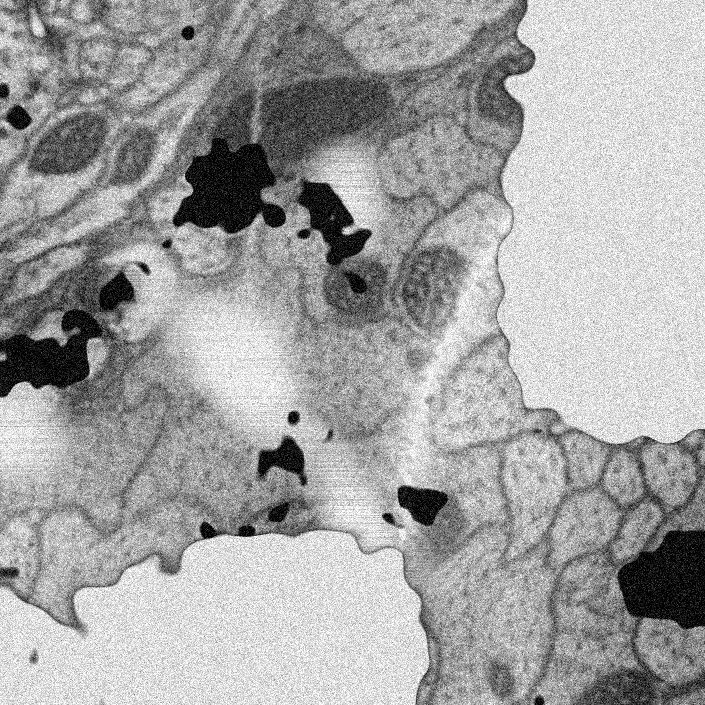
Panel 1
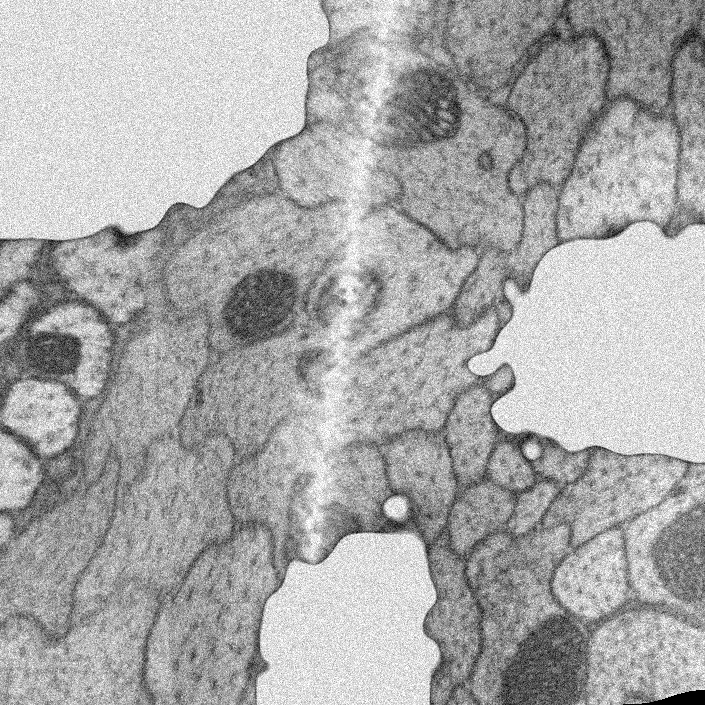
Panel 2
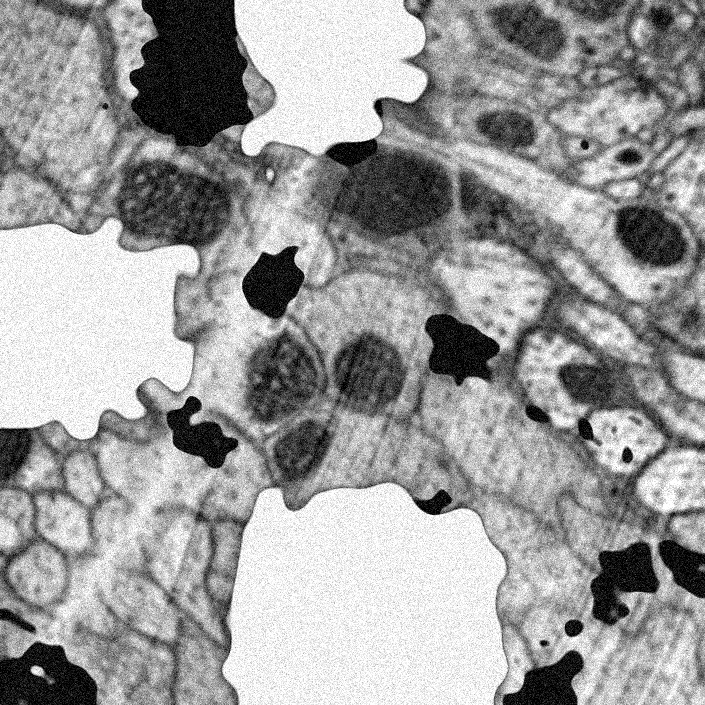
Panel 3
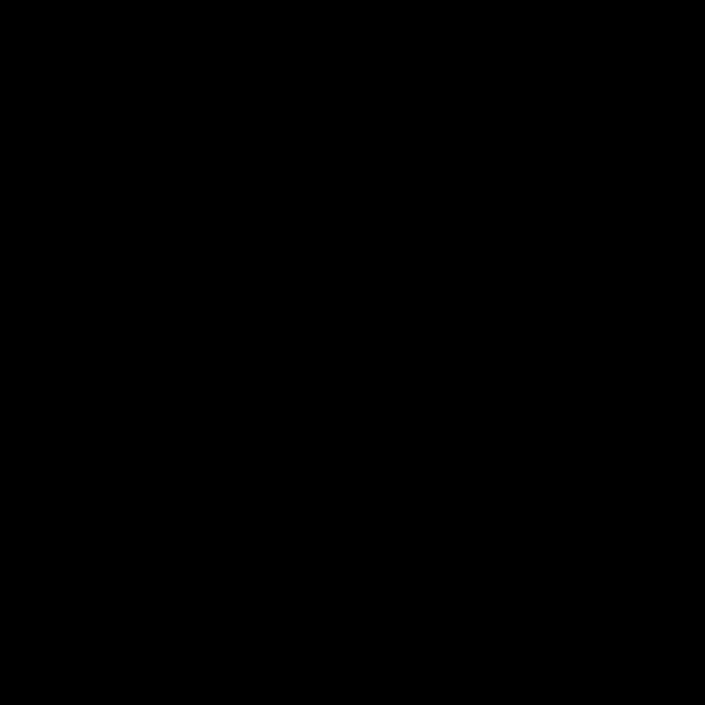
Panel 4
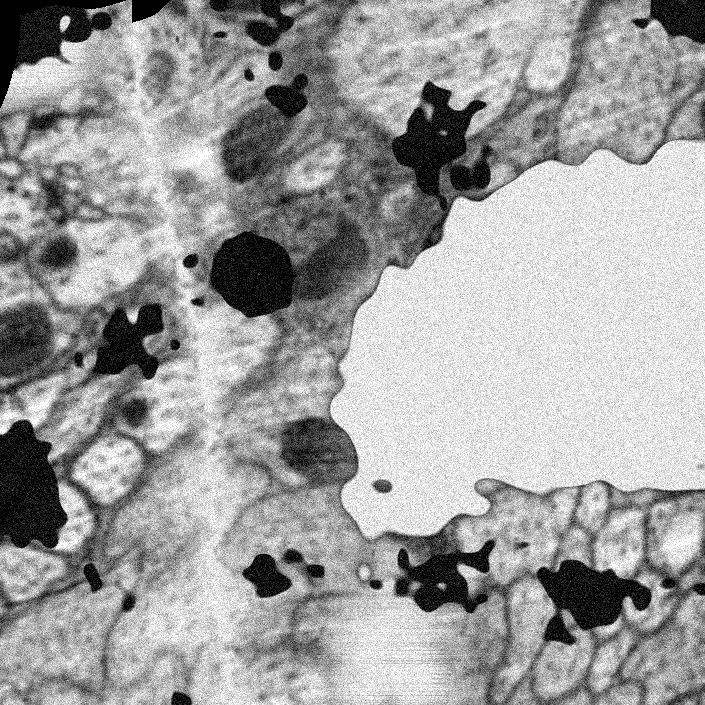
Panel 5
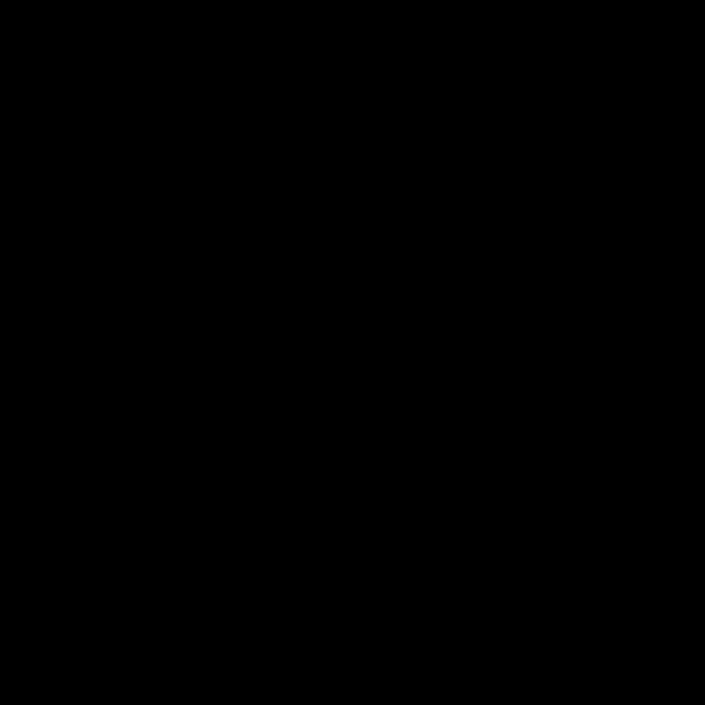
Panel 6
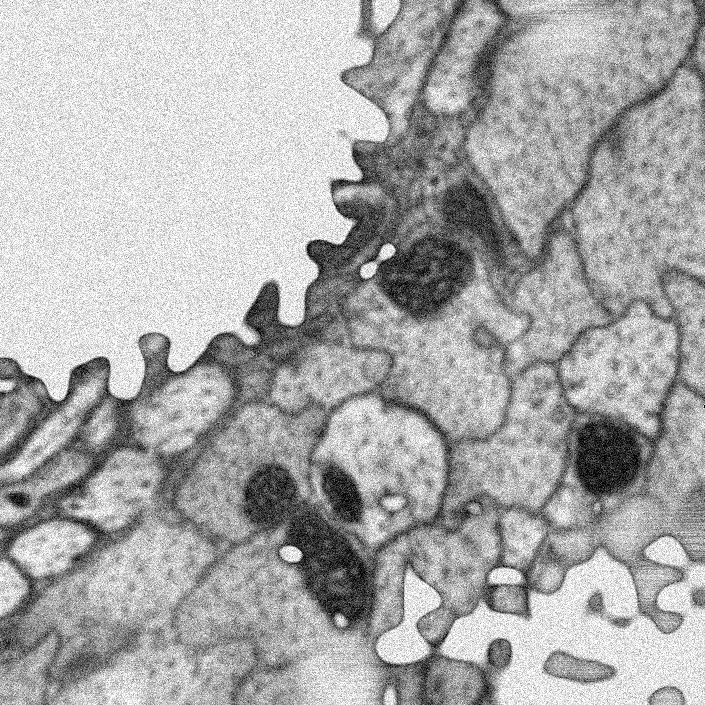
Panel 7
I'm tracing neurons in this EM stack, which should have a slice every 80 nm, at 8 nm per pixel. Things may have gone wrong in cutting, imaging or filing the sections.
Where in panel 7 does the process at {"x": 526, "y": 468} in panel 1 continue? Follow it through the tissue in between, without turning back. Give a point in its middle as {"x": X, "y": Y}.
{"x": 458, "y": 674}

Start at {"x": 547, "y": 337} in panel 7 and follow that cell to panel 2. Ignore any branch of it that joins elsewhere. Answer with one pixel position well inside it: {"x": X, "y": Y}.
{"x": 560, "y": 90}

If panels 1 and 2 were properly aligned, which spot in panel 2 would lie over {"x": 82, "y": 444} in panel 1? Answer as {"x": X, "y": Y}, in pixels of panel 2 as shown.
{"x": 46, "y": 530}

